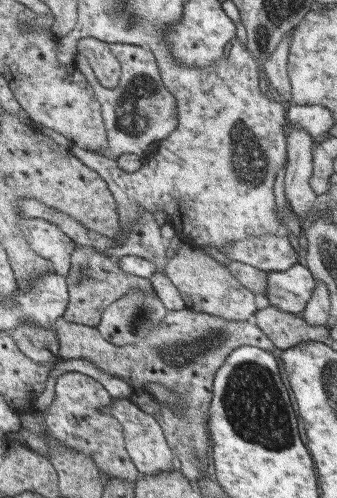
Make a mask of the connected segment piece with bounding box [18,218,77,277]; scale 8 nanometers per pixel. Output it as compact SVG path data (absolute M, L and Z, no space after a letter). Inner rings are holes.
M20 219L18 228L35 253L52 262L51 272L66 276L72 265L71 254L77 247L55 223L43 219Z

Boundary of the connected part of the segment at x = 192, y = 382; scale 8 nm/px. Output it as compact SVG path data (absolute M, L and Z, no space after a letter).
M187 308L169 311L160 325L152 328L152 332L137 344L117 346L103 338L95 326L65 322L61 317L52 325L52 330L58 338L60 360L89 359L96 367L123 379L136 391L144 390L143 386L152 382L174 392L174 408L152 397L161 411L160 415L153 418L159 423L178 468L197 482L205 475L205 454L209 454L209 442L213 442L209 434L209 401L212 400L212 382L217 370L237 347L274 349L272 341L254 325L252 319L227 321Z

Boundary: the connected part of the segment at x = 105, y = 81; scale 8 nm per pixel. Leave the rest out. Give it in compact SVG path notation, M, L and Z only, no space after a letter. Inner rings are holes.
M81 38L77 41L76 50L77 54L85 56L99 84L106 89L115 89L123 73L116 57L107 50L107 44L96 38Z

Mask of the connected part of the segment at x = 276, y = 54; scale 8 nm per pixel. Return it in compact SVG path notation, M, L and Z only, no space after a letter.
M293 28L285 33L285 36L277 43L277 48L269 57L263 60L265 66L265 76L269 78L273 89L277 90L278 97L286 104L291 104L291 92L288 77L286 74L286 65L288 57L288 40L292 35Z

